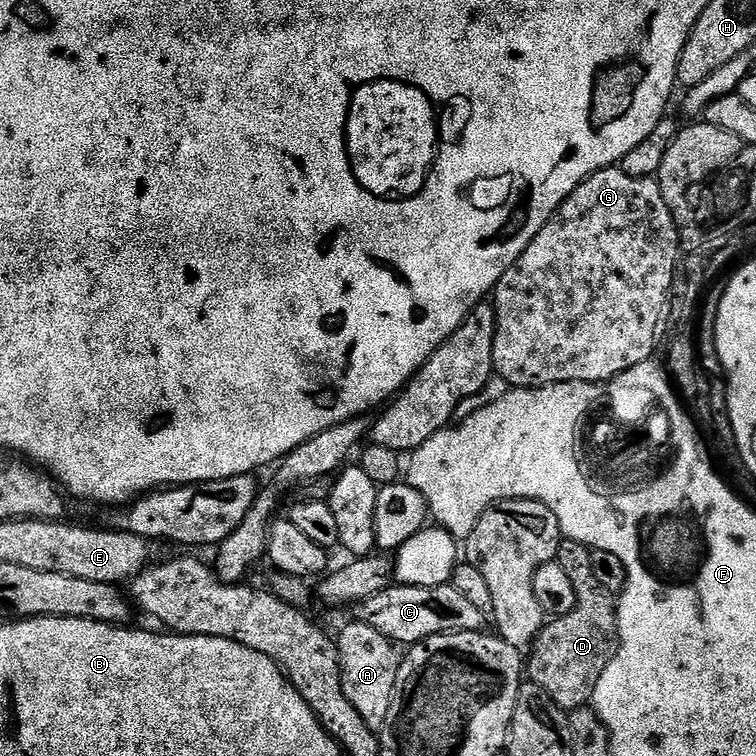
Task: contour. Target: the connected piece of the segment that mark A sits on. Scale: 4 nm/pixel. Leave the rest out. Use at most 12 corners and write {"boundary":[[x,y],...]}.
{"boundary":[[374,626],[335,637],[342,690],[366,726],[386,726],[401,653]]}

